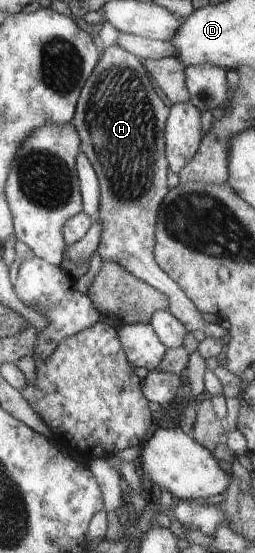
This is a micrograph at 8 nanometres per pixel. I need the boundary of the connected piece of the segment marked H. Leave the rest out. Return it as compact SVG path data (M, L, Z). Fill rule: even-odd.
M117 45L107 47L105 54L97 63L96 70L92 72L81 89L76 118L71 122L79 132L80 147L92 161L100 179L100 210L97 222L100 223L102 231L97 254L103 262L117 263L128 269L133 276L164 292L171 300L168 311L173 313L189 332L201 330L207 337L221 339L227 336L227 333L231 334L231 331L228 332L228 325L226 331L224 323L207 322L193 304L192 299L157 264L154 257L158 212L169 192L167 174L169 174L170 168L167 168L168 160L165 160L166 138L163 138L163 128L165 128L169 113L167 104L155 92L153 82L147 76L141 60Z

